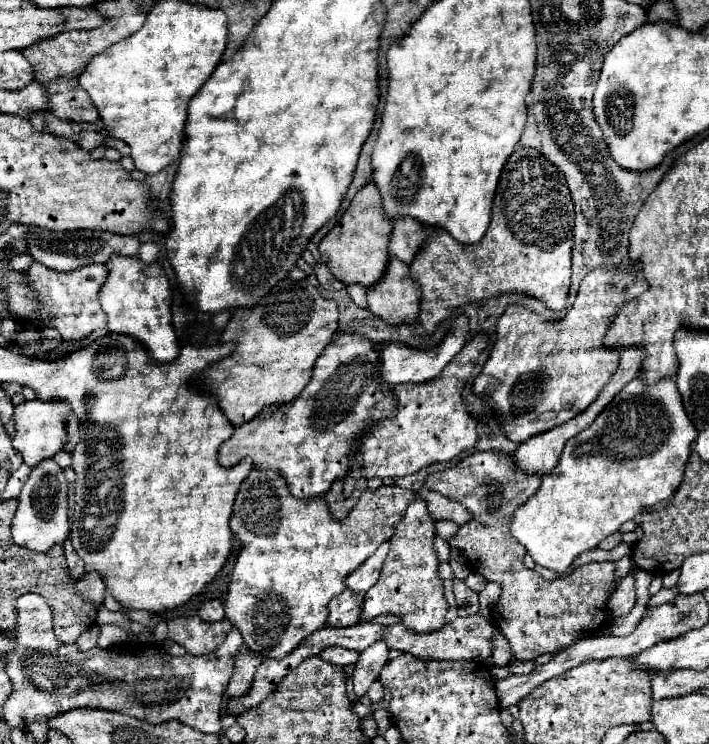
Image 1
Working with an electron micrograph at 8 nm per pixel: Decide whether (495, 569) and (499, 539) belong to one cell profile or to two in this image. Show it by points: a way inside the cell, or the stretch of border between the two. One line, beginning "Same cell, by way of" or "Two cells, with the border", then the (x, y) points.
Same cell, by way of (497, 554)

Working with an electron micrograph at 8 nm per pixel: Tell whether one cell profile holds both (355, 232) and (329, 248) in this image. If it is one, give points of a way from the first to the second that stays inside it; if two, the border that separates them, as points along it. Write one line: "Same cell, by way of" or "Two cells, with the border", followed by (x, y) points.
Same cell, by way of (345, 242)

